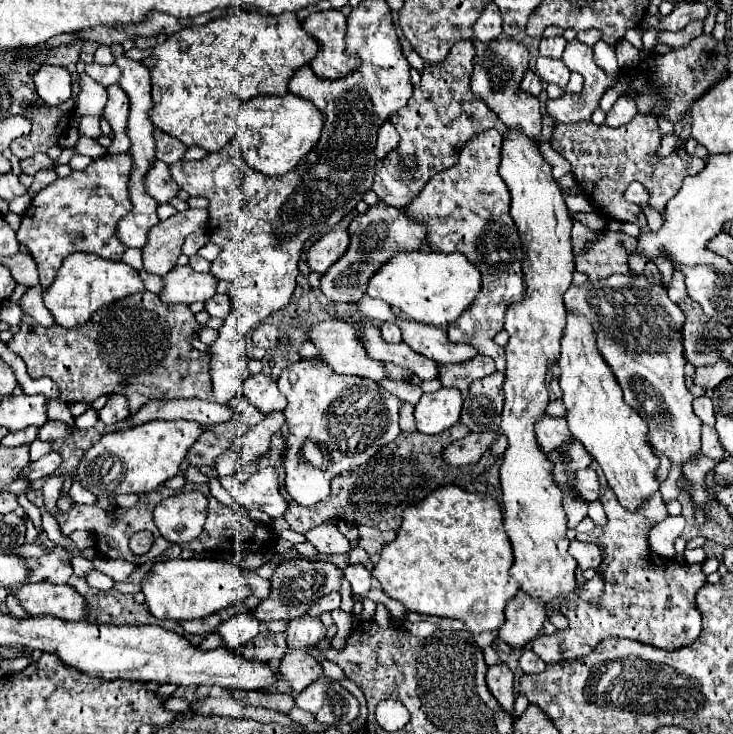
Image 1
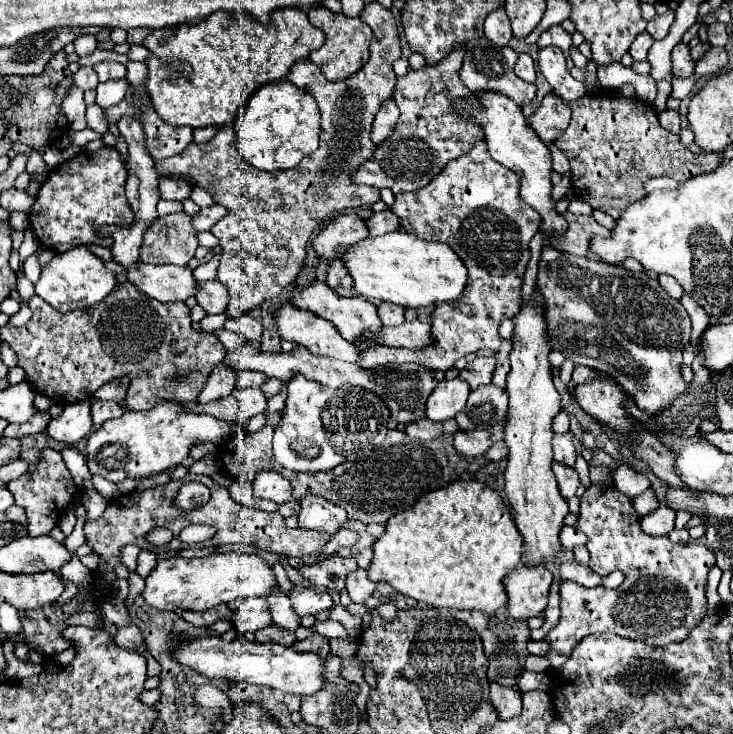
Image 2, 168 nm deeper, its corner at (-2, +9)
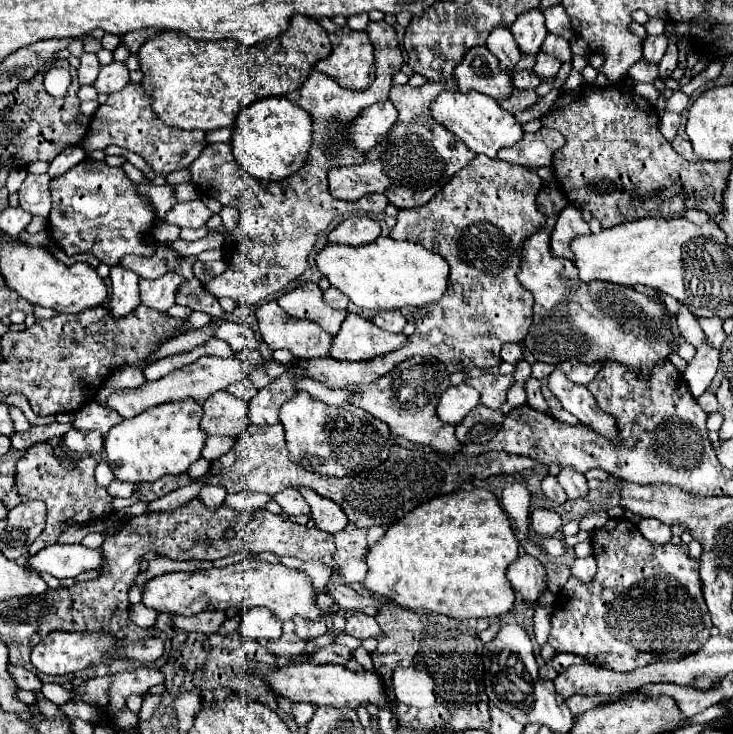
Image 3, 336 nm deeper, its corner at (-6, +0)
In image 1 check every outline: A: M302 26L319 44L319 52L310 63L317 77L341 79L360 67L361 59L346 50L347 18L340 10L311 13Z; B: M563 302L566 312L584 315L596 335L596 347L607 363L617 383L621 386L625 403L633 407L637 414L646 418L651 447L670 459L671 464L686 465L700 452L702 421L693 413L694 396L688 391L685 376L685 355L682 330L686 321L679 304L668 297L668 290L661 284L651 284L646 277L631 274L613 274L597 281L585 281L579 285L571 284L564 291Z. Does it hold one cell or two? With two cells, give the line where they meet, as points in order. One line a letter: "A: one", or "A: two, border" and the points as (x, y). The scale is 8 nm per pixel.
A: one
B: one

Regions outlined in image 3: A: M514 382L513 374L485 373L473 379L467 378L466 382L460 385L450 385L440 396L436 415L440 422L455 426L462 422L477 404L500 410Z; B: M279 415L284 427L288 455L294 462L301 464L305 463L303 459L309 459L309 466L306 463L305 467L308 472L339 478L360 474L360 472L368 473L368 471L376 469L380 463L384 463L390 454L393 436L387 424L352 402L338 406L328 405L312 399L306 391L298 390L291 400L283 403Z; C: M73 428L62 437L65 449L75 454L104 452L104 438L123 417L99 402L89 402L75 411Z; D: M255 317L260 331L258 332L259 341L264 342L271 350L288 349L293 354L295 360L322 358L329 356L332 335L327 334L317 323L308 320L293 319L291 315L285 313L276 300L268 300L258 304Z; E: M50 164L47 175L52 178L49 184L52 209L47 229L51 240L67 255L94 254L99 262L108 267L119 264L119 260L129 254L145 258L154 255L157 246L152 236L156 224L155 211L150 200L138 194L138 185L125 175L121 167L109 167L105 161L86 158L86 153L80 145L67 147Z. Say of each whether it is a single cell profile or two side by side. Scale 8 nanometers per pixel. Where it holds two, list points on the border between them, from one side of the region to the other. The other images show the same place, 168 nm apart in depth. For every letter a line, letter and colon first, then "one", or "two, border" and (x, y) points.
A: two, border (465, 382), (478, 392), (480, 403)
B: one
C: two, border (73, 428), (84, 431), (95, 429), (105, 436)
D: one
E: two, border (85, 159), (68, 169), (52, 178)

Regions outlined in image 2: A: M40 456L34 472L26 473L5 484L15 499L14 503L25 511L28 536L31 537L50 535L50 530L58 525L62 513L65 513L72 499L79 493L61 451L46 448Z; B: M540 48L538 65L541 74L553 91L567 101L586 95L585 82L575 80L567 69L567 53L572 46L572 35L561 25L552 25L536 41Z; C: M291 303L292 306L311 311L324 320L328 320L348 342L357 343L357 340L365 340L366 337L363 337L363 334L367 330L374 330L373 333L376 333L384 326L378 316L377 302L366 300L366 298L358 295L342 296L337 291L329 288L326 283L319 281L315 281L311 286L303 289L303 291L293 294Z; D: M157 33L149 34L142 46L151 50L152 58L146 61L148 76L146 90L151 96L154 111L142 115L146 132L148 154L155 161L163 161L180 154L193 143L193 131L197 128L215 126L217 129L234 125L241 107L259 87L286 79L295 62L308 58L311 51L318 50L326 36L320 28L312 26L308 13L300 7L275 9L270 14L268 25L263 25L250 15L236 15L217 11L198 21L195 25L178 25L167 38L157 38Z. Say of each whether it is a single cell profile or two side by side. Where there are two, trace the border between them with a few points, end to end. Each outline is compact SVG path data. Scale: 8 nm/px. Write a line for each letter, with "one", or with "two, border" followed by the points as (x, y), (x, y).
A: one
B: two, border (540, 48), (546, 45), (553, 45), (559, 47), (566, 54)
C: one
D: two, border (153, 111), (172, 125), (187, 125), (194, 128)

